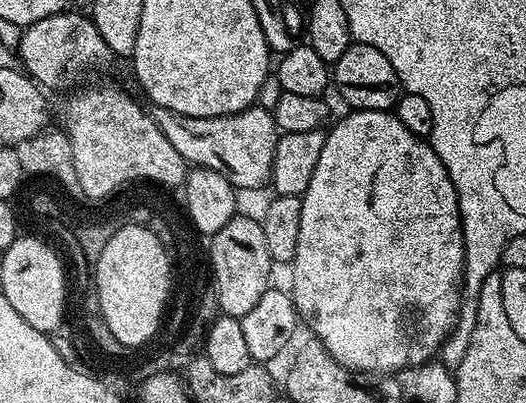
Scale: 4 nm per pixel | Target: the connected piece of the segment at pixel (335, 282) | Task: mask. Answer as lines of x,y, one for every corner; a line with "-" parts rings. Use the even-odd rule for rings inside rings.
350,110
347,116
326,132
324,150
320,150
320,162
312,170
312,182
302,193
300,206
300,236
296,242
296,254
292,261
298,267
298,292
294,296
294,308
301,323
315,332
317,343
323,344
344,367
358,372
398,372
401,368
425,364
441,349
449,336
458,313
460,285
462,282
462,220
458,217
458,195
450,181
450,175
434,149
423,137
414,136
403,126
393,111

